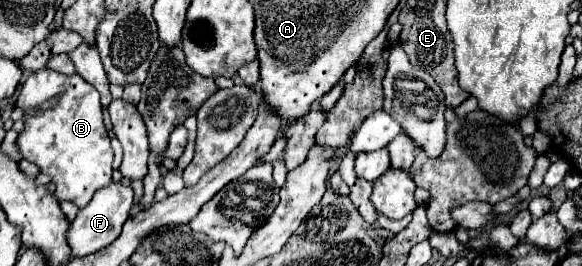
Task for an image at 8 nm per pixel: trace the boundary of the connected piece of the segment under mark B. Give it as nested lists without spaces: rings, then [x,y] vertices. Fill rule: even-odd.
[[[51,68],[31,74],[17,96],[17,106],[23,110],[23,130],[17,136],[17,150],[21,156],[39,166],[41,174],[51,176],[55,184],[55,198],[59,202],[73,202],[83,208],[95,190],[111,182],[113,150],[109,134],[101,118],[101,102],[97,90],[89,86],[79,74],[65,76]],[[61,94],[61,100],[51,110],[41,110],[41,104]]]

